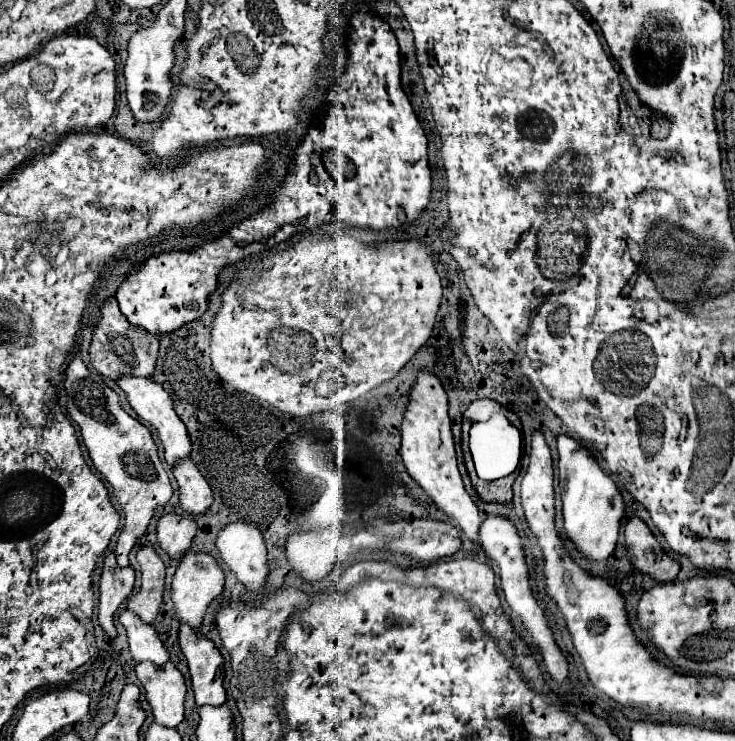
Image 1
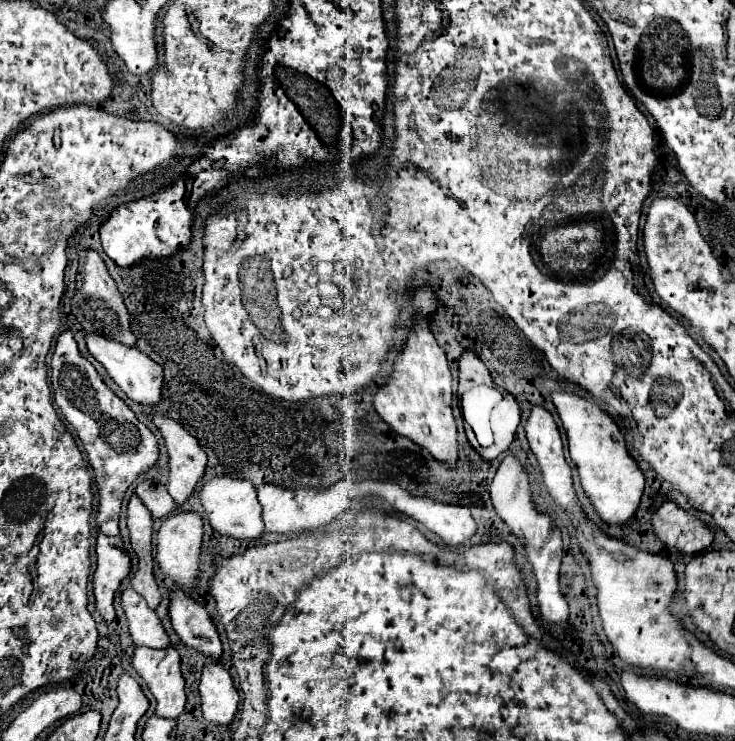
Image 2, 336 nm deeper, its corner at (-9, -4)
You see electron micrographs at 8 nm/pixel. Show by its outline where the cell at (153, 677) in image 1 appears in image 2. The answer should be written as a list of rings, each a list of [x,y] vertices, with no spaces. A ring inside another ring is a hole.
[[[135,647],[133,667],[157,699],[155,713],[177,719],[185,707],[185,679],[179,669],[179,653],[173,647]]]

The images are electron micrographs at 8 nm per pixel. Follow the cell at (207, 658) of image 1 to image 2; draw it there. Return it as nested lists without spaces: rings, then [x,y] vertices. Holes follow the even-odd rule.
[[[169,591],[169,617],[173,621],[173,629],[185,645],[199,649],[213,659],[221,657],[221,641],[207,609],[193,601],[185,591]]]

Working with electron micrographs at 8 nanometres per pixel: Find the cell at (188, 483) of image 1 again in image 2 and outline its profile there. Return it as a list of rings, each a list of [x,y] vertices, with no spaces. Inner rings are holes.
[[[157,413],[151,415],[151,421],[163,435],[169,453],[167,491],[175,503],[185,503],[203,477],[207,455],[199,447],[197,439],[189,431],[185,431],[185,427],[181,427],[177,421]]]

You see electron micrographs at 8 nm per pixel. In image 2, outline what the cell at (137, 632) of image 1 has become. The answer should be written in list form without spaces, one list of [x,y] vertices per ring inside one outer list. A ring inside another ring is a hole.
[[[127,587],[121,593],[121,607],[127,615],[131,639],[135,645],[145,645],[153,649],[165,649],[169,645],[169,637],[157,613],[145,603],[145,599],[133,587]]]

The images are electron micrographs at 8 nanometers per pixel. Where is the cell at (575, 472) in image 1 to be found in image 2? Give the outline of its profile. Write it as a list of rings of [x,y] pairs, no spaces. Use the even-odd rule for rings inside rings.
[[[551,393],[551,401],[567,433],[569,455],[579,469],[581,485],[603,521],[615,525],[629,519],[641,501],[645,475],[629,455],[623,433],[607,411],[575,393]]]

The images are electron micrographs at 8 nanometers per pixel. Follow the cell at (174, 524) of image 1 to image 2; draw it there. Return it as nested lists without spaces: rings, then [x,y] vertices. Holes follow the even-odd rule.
[[[141,481],[137,485],[135,493],[141,497],[145,507],[151,511],[153,519],[165,517],[165,515],[169,515],[175,509],[175,503],[173,503],[171,495],[167,493],[165,485],[155,485],[151,481]]]

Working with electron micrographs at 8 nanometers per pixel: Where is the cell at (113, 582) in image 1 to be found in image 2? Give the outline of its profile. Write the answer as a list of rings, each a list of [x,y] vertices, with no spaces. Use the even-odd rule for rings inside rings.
[[[99,533],[95,553],[97,553],[97,565],[93,573],[95,605],[105,621],[113,621],[115,619],[113,597],[121,581],[129,575],[131,561],[127,551],[123,549],[121,537],[109,537]]]

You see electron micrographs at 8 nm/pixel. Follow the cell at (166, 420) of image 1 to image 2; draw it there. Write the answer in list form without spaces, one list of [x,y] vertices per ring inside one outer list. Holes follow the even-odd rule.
[[[85,333],[85,343],[87,343],[89,353],[105,367],[109,377],[127,393],[127,397],[131,397],[137,403],[151,405],[151,407],[161,401],[163,371],[153,359],[149,359],[137,347],[127,347],[127,345],[123,345],[119,341],[105,339],[103,335],[97,335],[97,333]]]

